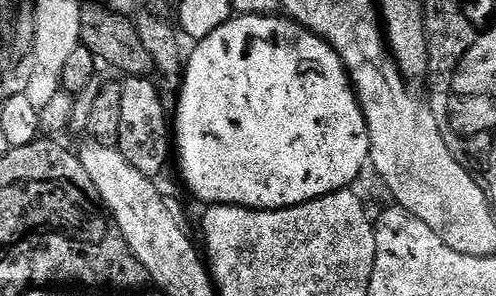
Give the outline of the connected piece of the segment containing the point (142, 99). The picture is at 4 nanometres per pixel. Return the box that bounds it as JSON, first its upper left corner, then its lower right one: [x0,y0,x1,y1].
[119,77,173,180]

